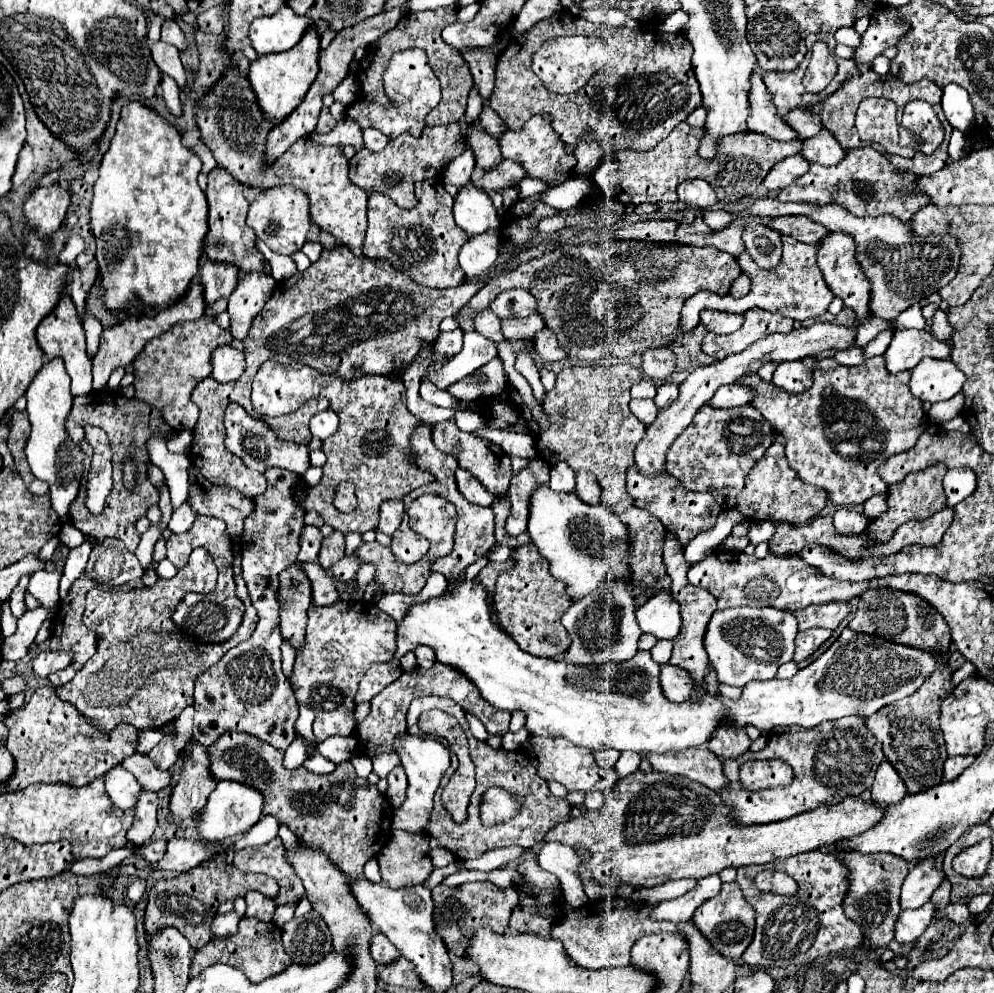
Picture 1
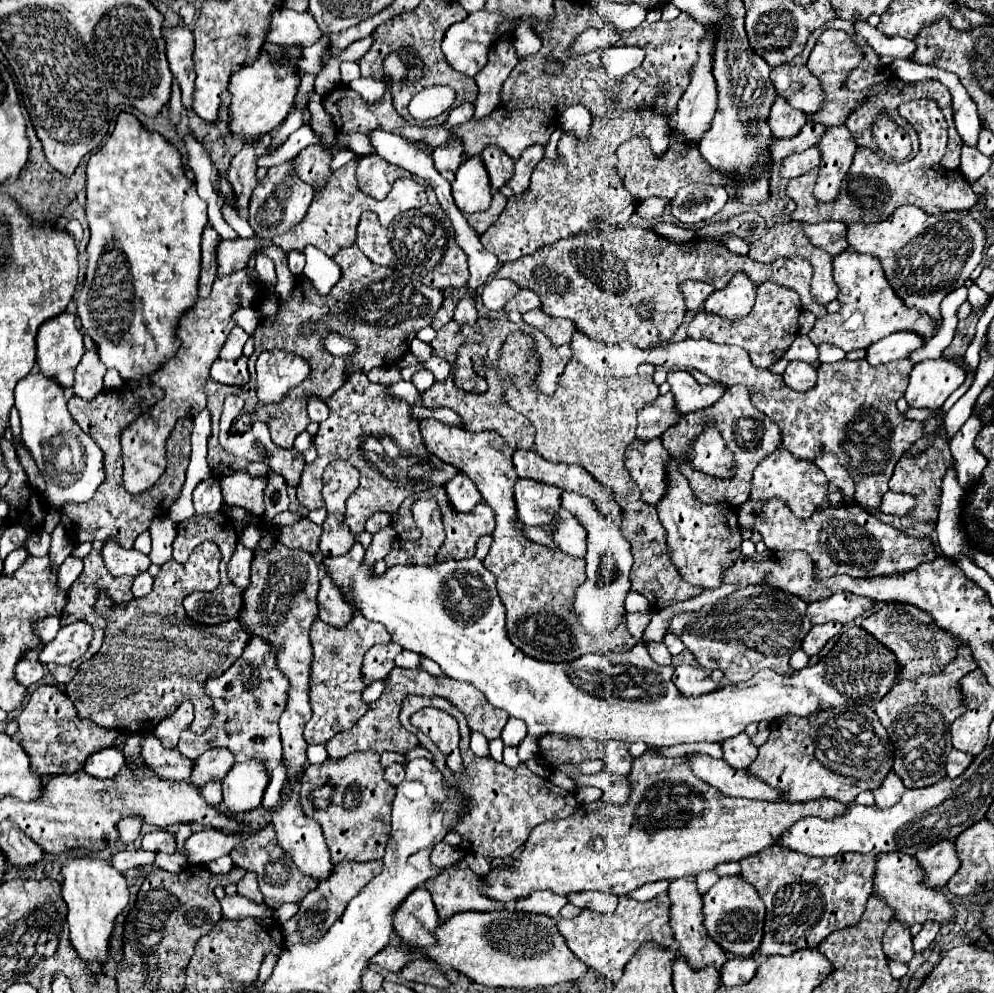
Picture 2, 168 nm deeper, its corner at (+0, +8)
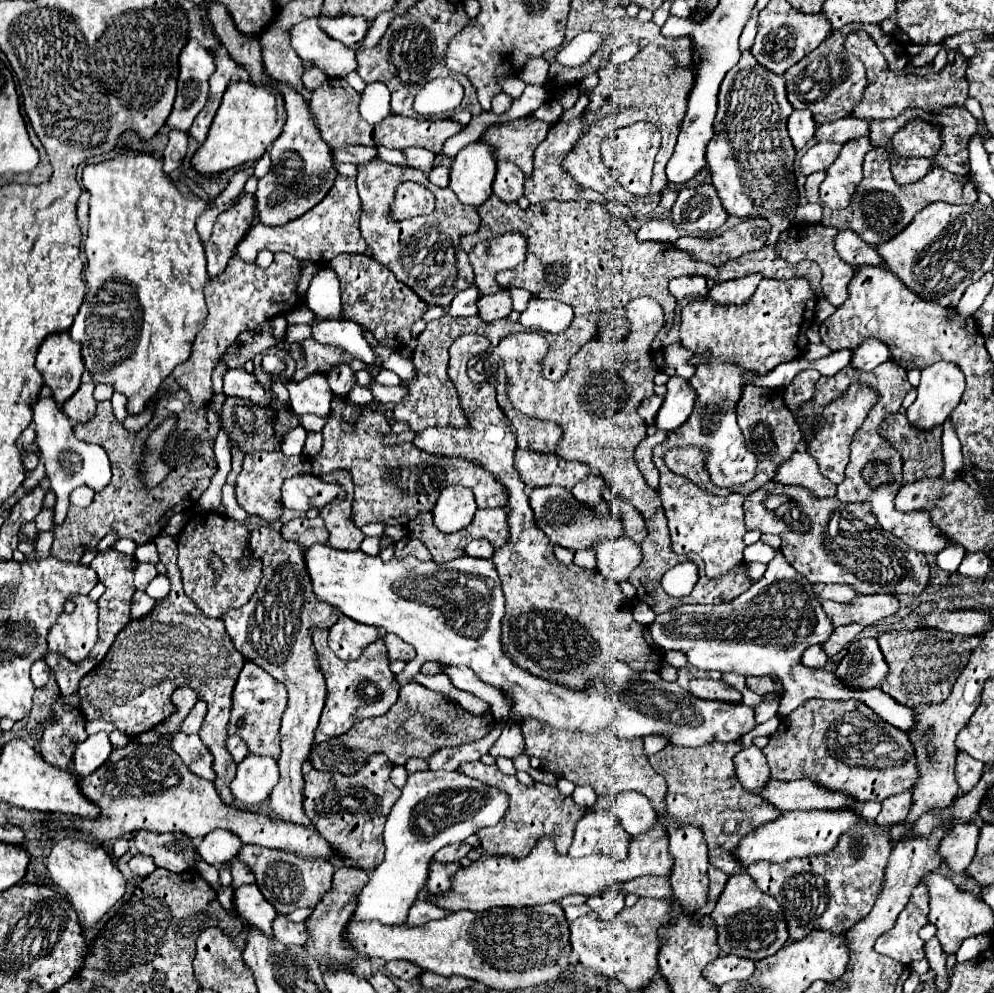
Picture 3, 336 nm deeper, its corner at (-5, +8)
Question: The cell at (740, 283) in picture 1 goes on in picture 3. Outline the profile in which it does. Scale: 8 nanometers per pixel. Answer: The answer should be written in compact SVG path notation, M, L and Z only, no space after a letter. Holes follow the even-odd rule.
M749 274L745 278L719 282L711 288L709 298L713 302L719 302L719 304L743 304L753 296L753 292L755 292L755 288L759 286L761 280L763 280L763 276Z

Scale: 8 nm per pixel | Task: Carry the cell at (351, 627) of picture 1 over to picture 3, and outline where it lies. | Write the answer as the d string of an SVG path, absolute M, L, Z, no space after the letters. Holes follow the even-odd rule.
M311 628L311 638L317 648L319 668L327 680L327 700L325 700L319 726L315 730L315 744L329 740L331 736L339 736L347 732L359 720L381 716L395 704L399 696L399 684L395 682L389 670L389 660L387 660L387 650L385 650L383 640L377 640L371 646L367 646L357 660L343 662L329 650L327 630Z

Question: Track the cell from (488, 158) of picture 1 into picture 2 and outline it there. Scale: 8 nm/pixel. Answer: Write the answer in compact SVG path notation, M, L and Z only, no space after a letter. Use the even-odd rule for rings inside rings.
M486 148L486 152L482 152L480 158L490 176L492 190L504 186L506 180L512 176L514 160L510 156L506 156L506 152L502 152L502 148Z

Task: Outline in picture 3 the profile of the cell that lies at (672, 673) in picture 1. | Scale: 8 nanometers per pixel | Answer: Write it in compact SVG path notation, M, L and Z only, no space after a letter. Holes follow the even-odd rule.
M695 678L695 680L691 680L689 686L691 686L689 692L703 700L723 700L723 702L733 702L733 704L741 702L741 692L721 680L711 680L711 678L697 680Z

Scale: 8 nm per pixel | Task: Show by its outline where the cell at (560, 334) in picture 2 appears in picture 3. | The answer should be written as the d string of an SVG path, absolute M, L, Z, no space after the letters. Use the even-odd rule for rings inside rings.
M531 298L525 312L521 312L519 322L529 330L543 330L543 332L559 332L567 328L573 320L573 310L555 300L539 300Z

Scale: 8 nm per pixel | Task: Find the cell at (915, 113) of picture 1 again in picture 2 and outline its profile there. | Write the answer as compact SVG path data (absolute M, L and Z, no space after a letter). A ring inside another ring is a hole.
M912 100L898 108L900 115L907 120L920 136L920 152L908 160L908 162L888 162L874 154L870 148L856 148L850 172L846 172L846 178L842 180L842 192L846 190L846 196L838 196L838 200L830 204L818 204L814 200L814 184L818 178L818 168L812 168L810 172L792 178L786 186L786 196L796 202L796 210L792 212L792 220L804 220L804 222L824 222L824 220L838 220L844 224L850 222L880 222L886 220L898 206L912 204L922 208L926 214L942 214L950 210L966 210L978 202L978 196L970 188L970 184L964 180L960 172L946 170L940 166L940 158L946 150L946 120L942 116L942 110L934 100Z

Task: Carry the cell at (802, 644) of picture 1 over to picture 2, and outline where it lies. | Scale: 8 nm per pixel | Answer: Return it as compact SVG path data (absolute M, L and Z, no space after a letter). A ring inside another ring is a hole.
M830 622L830 624L812 626L810 632L806 634L804 642L802 642L802 650L804 650L808 656L818 654L818 652L824 648L824 644L826 644L832 636L836 636L836 634L840 632L840 628L842 628L840 622Z

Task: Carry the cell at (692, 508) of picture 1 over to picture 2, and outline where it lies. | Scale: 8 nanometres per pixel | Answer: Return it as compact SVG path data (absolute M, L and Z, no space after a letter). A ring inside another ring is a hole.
M634 440L626 448L626 470L636 482L642 500L646 504L658 506L662 496L668 490L668 462L670 454L662 448L660 440L640 442Z

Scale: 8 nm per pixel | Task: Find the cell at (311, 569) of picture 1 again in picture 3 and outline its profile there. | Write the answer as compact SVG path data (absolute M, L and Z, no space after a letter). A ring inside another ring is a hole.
M339 616L337 624L329 630L329 648L341 660L355 660L355 656L359 656L367 644L373 644L375 638L381 638L375 626L365 626L347 616Z

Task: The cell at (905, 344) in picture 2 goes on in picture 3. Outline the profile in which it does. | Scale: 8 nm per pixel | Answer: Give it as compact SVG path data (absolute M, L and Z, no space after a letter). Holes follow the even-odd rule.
M875 338L863 340L863 344L859 344L859 348L853 348L851 352L851 366L863 372L871 372L873 368L889 360L889 348Z

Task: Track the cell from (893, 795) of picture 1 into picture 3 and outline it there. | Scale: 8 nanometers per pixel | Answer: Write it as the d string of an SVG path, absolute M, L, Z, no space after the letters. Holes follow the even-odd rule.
M903 792L897 796L891 796L887 800L883 800L883 810L877 816L877 824L879 826L895 826L895 824L903 824L907 818L907 812L911 808L911 792Z

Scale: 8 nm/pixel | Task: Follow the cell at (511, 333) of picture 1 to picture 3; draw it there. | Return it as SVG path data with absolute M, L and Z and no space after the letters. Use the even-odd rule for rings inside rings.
M511 288L509 296L511 296L511 302L513 302L513 310L517 310L517 312L523 312L527 308L527 302L533 298L531 292L527 292L523 288Z

